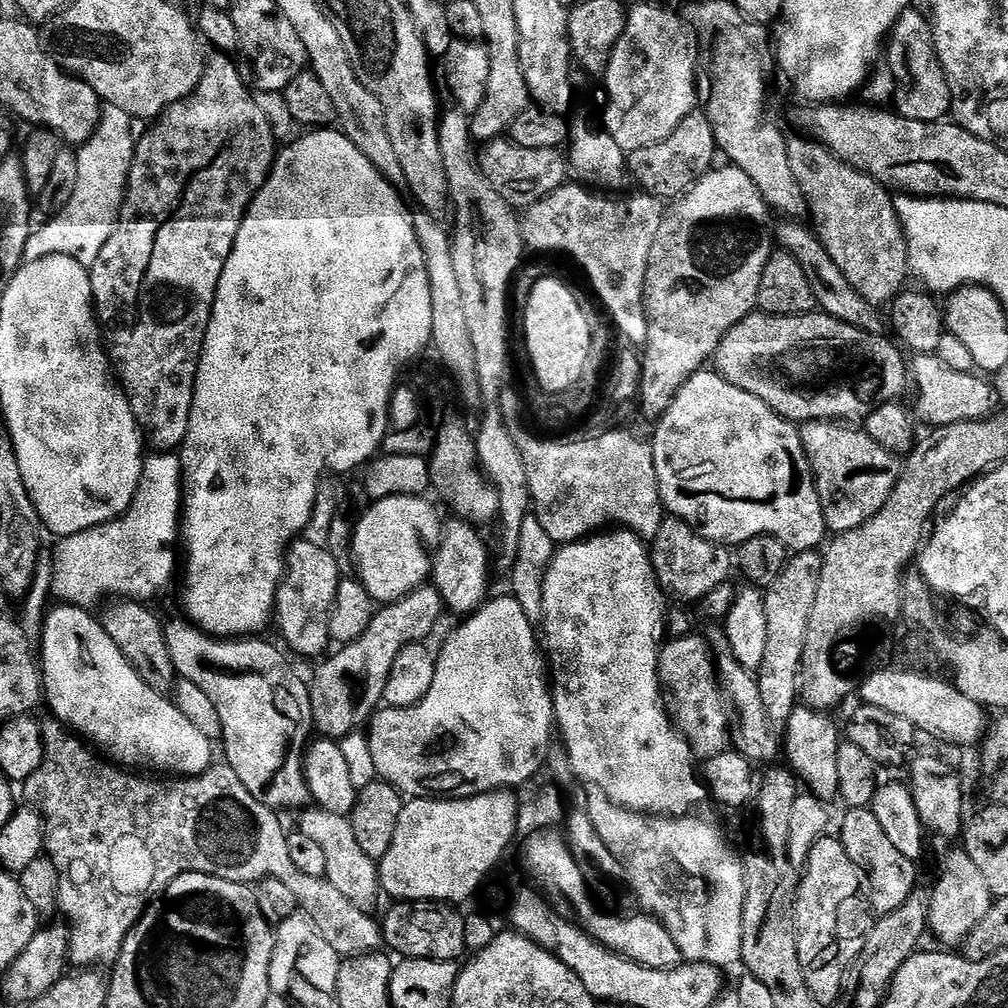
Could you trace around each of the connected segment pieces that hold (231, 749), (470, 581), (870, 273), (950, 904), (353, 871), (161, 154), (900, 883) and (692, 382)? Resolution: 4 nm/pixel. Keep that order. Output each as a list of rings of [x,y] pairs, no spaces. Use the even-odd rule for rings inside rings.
[[[182,618],[169,619],[164,625],[164,633],[177,673],[183,679],[194,682],[194,686],[198,686],[198,690],[204,691],[210,702],[214,702],[214,710],[218,710],[218,718],[222,718],[222,745],[224,756],[228,759],[225,761],[227,767],[238,774],[242,786],[246,786],[246,790],[250,790],[250,794],[254,794],[254,798],[267,808],[307,809],[312,794],[304,773],[304,758],[314,736],[314,725],[312,693],[305,677],[303,680],[292,669],[291,662],[274,645],[260,640],[264,638],[217,638]]]
[[[452,518],[452,521],[447,521],[446,527],[443,529],[442,532],[442,539],[439,541],[438,547],[440,549],[435,549],[434,552],[434,563],[432,566],[432,575],[430,577],[431,583],[436,587],[438,590],[438,594],[441,598],[444,599],[444,607],[447,609],[449,613],[457,612],[460,615],[460,618],[467,617],[469,614],[476,611],[477,608],[481,607],[489,599],[490,593],[488,593],[488,548],[484,545],[484,540],[482,537],[479,536],[477,529],[473,527],[473,525],[469,524],[467,520],[461,520],[459,518]]]
[[[803,139],[788,140],[788,157],[810,216],[812,212],[816,235],[857,294],[871,306],[891,305],[905,291],[904,283],[910,277],[908,238],[896,215],[893,193],[874,177],[842,162],[815,140]]]
[[[962,850],[950,853],[940,868],[940,882],[936,889],[931,889],[930,892],[928,926],[931,935],[936,935],[944,946],[963,945],[969,934],[982,922],[982,918],[986,918],[993,903],[994,897],[986,882],[986,877],[982,875],[982,870],[978,870],[970,854]]]
[[[308,810],[303,813],[304,818],[298,824],[298,831],[314,838],[314,842],[322,845],[326,854],[326,878],[335,889],[342,890],[354,905],[362,911],[372,914],[382,901],[380,887],[380,869],[377,861],[370,859],[366,850],[358,846],[358,838],[354,838],[351,819],[347,816],[330,814],[323,810]]]
[[[212,54],[216,56],[209,55],[207,57],[204,73],[202,78],[198,82],[198,86],[192,91],[189,96],[182,98],[178,102],[174,102],[170,107],[164,112],[161,112],[159,116],[155,117],[152,129],[143,137],[142,135],[137,139],[136,142],[136,153],[132,159],[132,169],[128,175],[128,191],[124,193],[124,205],[120,208],[120,218],[116,222],[116,228],[110,234],[110,238],[104,246],[102,246],[102,254],[98,254],[98,258],[90,265],[90,286],[92,287],[92,303],[96,309],[96,314],[98,317],[98,323],[102,329],[103,335],[106,337],[106,351],[108,353],[108,359],[114,369],[115,375],[118,377],[118,383],[121,388],[123,388],[125,394],[128,395],[128,401],[130,406],[134,410],[134,418],[138,422],[140,431],[146,441],[147,447],[151,449],[153,453],[157,452],[171,452],[175,453],[179,449],[180,445],[183,444],[186,438],[186,430],[188,429],[188,423],[190,422],[190,410],[192,409],[192,403],[194,402],[194,390],[196,389],[196,375],[198,374],[198,366],[200,365],[200,355],[204,353],[204,339],[206,338],[206,330],[210,326],[210,318],[212,317],[212,311],[214,310],[214,302],[216,301],[216,295],[218,294],[218,282],[222,278],[222,270],[226,266],[226,258],[230,258],[232,253],[232,247],[234,242],[238,238],[238,230],[242,226],[244,221],[244,215],[248,213],[248,208],[252,205],[252,199],[260,192],[260,187],[268,181],[268,174],[272,171],[272,162],[276,159],[278,155],[278,143],[272,137],[272,124],[268,121],[268,116],[266,113],[260,109],[260,104],[255,100],[257,97],[253,95],[250,91],[249,85],[246,83],[246,76],[243,71],[238,67],[236,69],[236,64],[232,61],[233,57],[228,54]]]
[[[853,808],[843,814],[845,816],[840,824],[838,839],[842,846],[846,846],[846,854],[850,854],[853,862],[868,876],[868,887],[872,889],[873,913],[885,916],[898,910],[898,906],[902,906],[902,902],[906,902],[906,898],[910,898],[917,891],[917,865],[890,843],[890,838],[886,838],[886,830],[882,830],[882,825],[878,818],[874,818],[871,810]]]
[[[701,370],[682,385],[655,424],[656,433],[650,437],[650,443],[664,507],[690,525],[702,539],[735,546],[755,536],[773,536],[793,553],[810,552],[825,543],[828,527],[799,427],[766,406],[762,398],[730,386],[715,370]]]

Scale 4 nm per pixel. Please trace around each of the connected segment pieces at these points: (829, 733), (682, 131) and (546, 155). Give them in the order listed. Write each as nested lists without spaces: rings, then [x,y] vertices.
[[[798,706],[790,714],[788,723],[783,725],[782,752],[788,755],[787,767],[794,773],[797,781],[820,801],[830,802],[840,795],[838,786],[838,750],[842,743],[842,732],[836,729],[831,715],[815,712],[813,708]]]
[[[697,110],[682,118],[678,130],[674,130],[670,138],[654,142],[654,146],[642,146],[642,150],[627,153],[626,163],[631,179],[637,180],[647,195],[664,202],[675,202],[685,196],[706,173],[713,171],[717,163],[716,156],[718,157],[718,149],[714,126],[710,126],[707,111]]]
[[[510,138],[487,141],[481,148],[484,149],[478,152],[480,172],[513,209],[527,210],[531,204],[537,204],[569,179],[570,168],[565,153],[555,148],[526,150],[526,146],[518,146]]]

